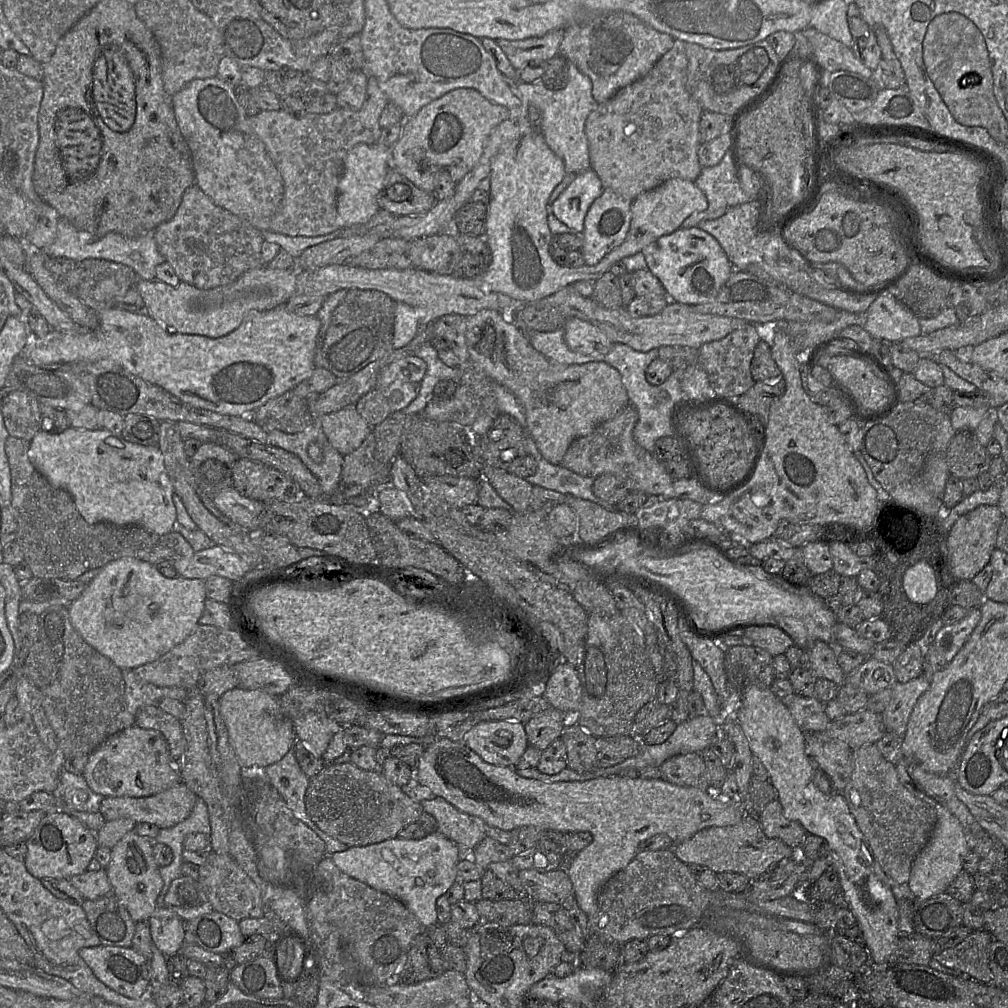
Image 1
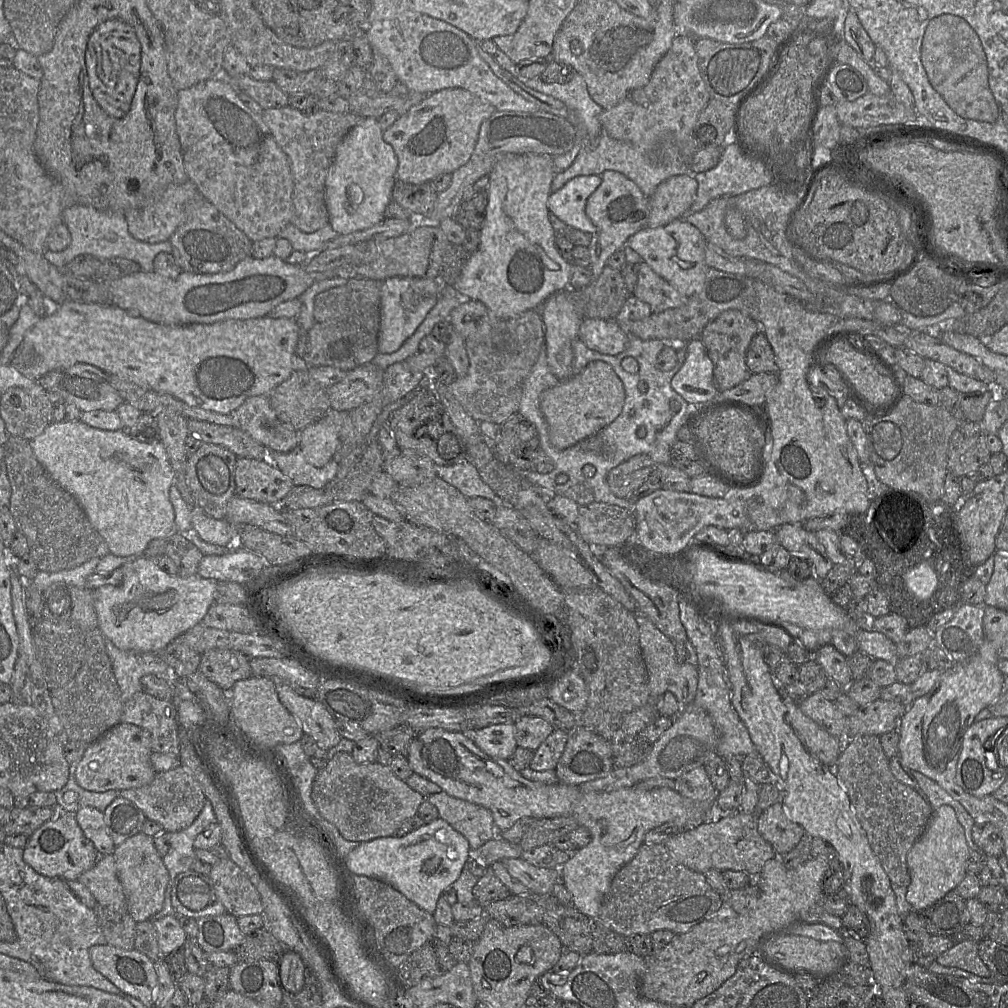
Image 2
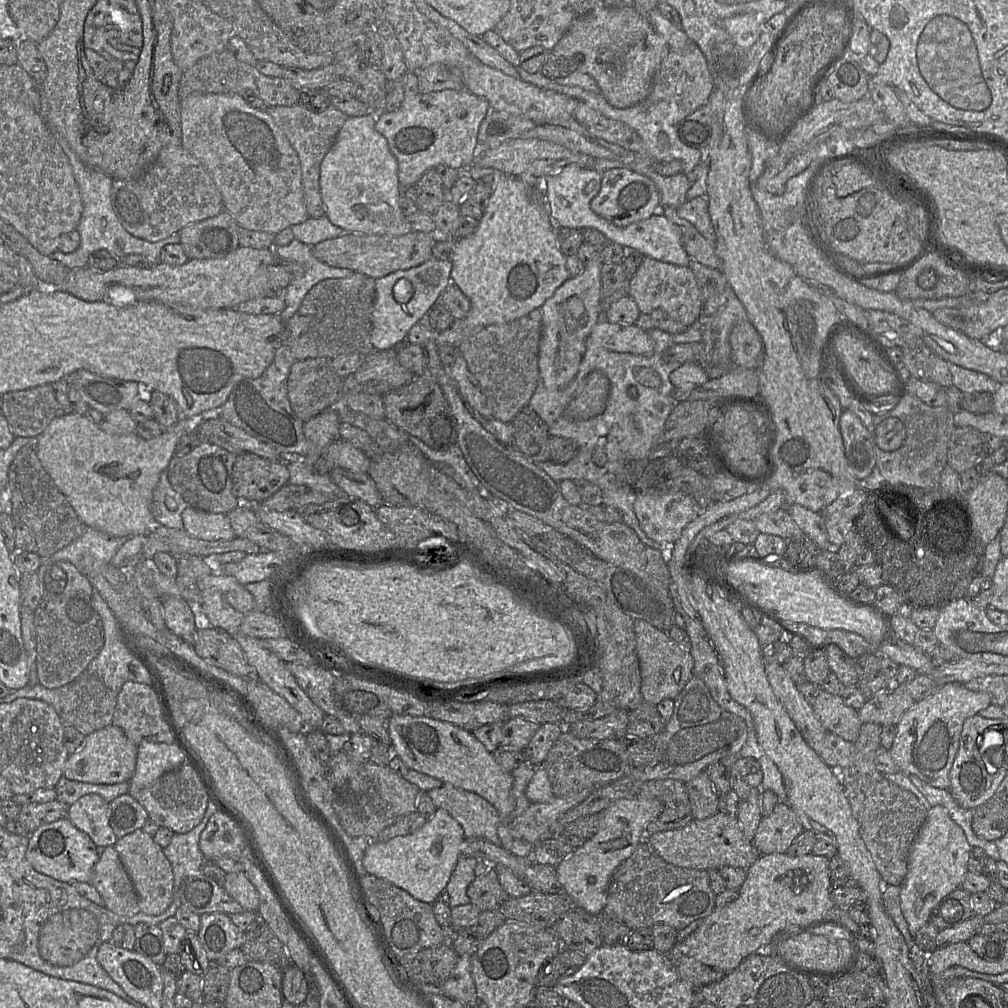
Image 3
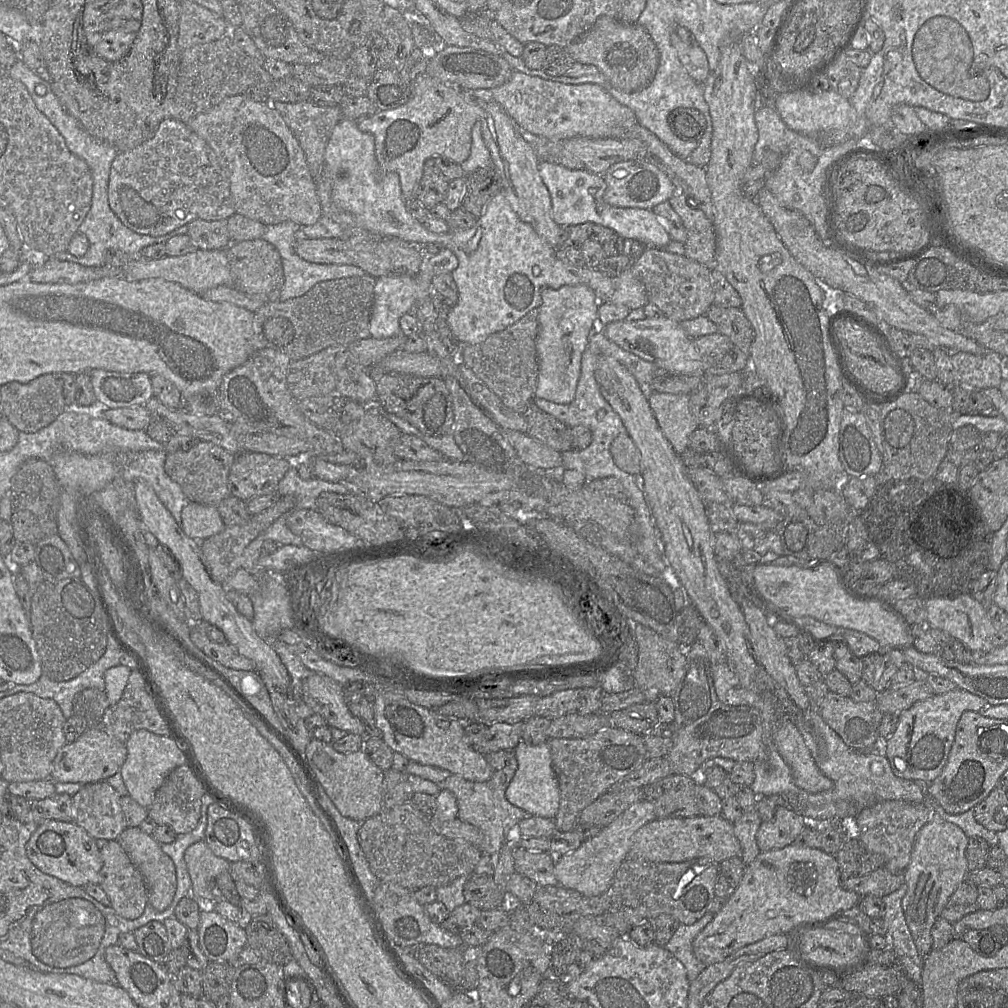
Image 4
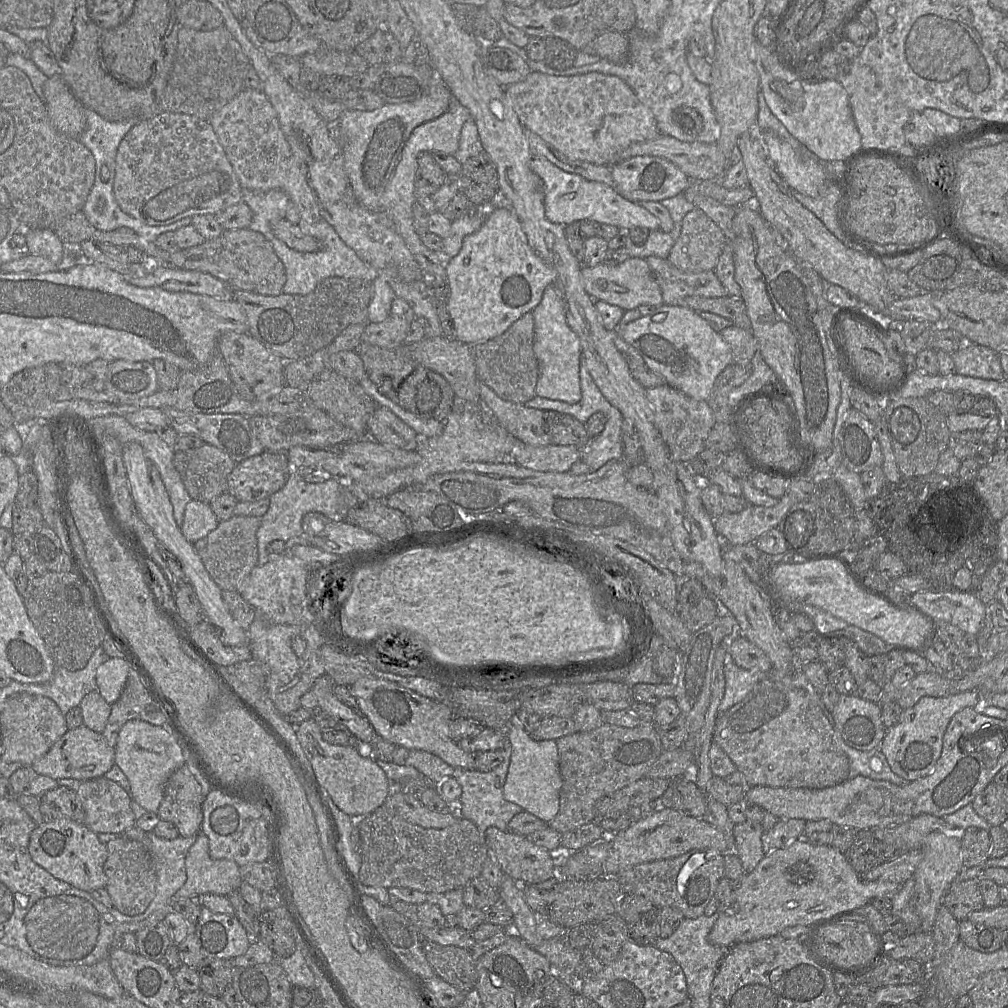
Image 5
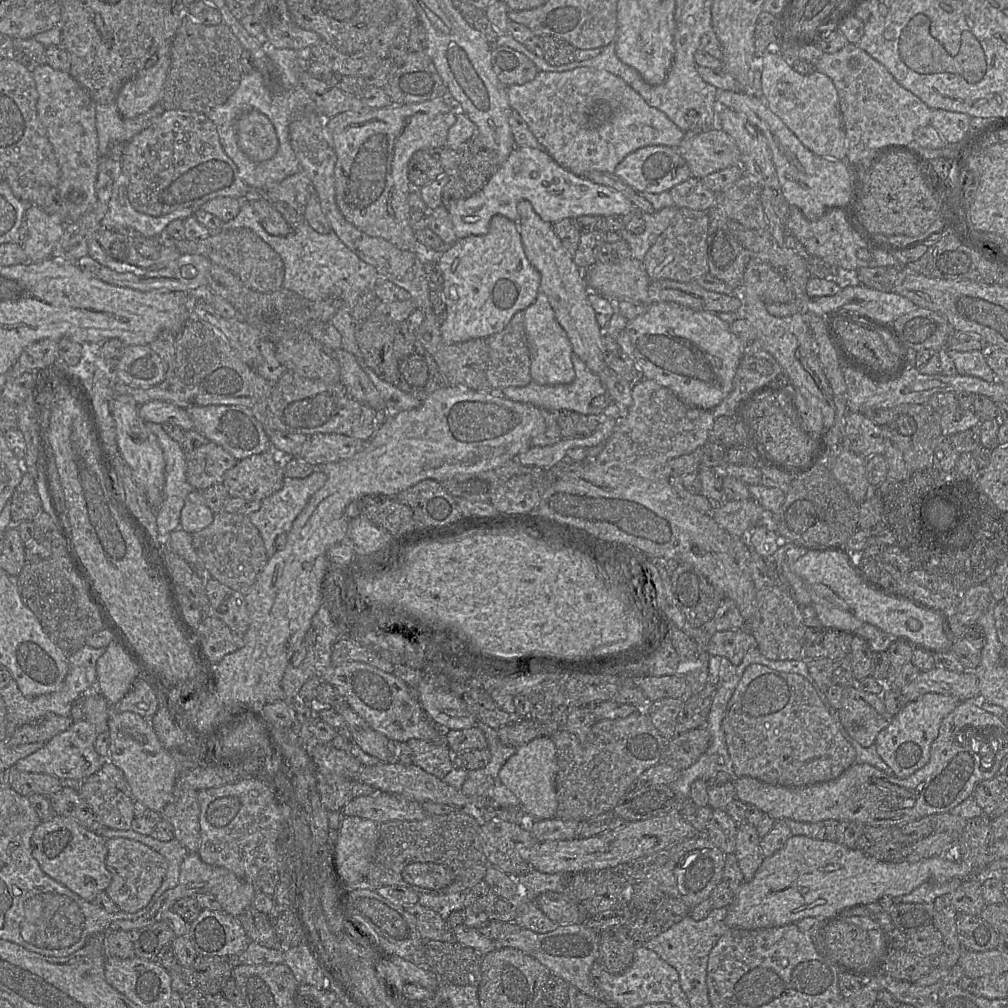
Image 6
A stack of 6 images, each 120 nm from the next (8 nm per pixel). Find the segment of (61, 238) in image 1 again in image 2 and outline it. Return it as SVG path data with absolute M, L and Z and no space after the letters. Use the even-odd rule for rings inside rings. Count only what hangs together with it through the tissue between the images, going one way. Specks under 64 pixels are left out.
M74 204L64 208L62 220L68 227L71 235L71 242L62 251L54 252L46 249L43 257L59 269L64 269L66 264L75 257L87 254L99 259L109 259L115 257L127 258L137 262L141 271L154 271L154 258L158 253L172 252L172 245L169 240L158 243L146 243L134 238L128 230L128 224L124 213L115 211L100 211L91 206Z

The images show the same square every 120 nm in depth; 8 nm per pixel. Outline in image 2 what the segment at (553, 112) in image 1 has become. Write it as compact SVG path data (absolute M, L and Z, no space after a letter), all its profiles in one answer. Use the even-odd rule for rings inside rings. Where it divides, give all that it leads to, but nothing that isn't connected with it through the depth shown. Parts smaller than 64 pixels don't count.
M576 72L573 78L565 84L546 83L540 77L522 80L528 87L562 101L569 110L567 119L576 128L575 145L570 151L566 152L565 154L553 156L556 173L564 171L569 168L575 161L583 145L595 142L601 135L602 126L599 121L599 116L604 109L591 98L586 82L581 74L579 74L578 72Z

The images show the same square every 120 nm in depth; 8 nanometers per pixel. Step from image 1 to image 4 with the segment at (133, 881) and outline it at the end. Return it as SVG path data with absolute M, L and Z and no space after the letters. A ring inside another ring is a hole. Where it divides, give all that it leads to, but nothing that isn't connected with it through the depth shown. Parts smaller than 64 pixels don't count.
M127 827L117 841L141 873L148 889L148 903L157 911L167 909L176 891L176 870L172 859L163 852L160 843L140 827Z

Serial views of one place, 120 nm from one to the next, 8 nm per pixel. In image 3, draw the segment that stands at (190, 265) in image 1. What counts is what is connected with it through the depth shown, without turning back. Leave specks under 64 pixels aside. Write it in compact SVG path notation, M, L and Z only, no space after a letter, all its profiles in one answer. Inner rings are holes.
M227 211L203 221L188 224L178 233L180 245L189 259L222 258L239 247L239 229L237 221Z

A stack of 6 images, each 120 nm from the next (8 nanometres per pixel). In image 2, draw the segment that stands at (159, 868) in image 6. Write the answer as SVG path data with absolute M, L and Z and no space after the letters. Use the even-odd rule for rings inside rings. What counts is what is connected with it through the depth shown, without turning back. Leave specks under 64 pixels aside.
M113 854L104 855L94 867L83 872L78 881L89 889L98 904L117 912L127 912L126 897Z

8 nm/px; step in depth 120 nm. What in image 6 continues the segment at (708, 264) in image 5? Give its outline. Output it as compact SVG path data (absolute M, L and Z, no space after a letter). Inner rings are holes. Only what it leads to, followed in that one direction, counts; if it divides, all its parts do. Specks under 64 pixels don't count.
M679 208L666 230L657 238L646 253L643 263L651 280L669 279L679 282L695 281L709 273L707 212Z

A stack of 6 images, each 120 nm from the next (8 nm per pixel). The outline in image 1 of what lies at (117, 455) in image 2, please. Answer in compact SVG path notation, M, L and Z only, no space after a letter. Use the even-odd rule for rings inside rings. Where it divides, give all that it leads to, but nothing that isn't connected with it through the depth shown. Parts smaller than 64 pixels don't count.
M69 427L60 433L50 433L42 430L37 432L31 440L28 457L34 468L44 476L52 486L63 489L71 495L77 510L88 524L107 522L117 526L134 525L157 535L165 535L174 531L177 515L172 496L175 491L165 469L163 454L158 446L144 446L132 443L125 440L121 435L114 434L107 429L86 430Z

